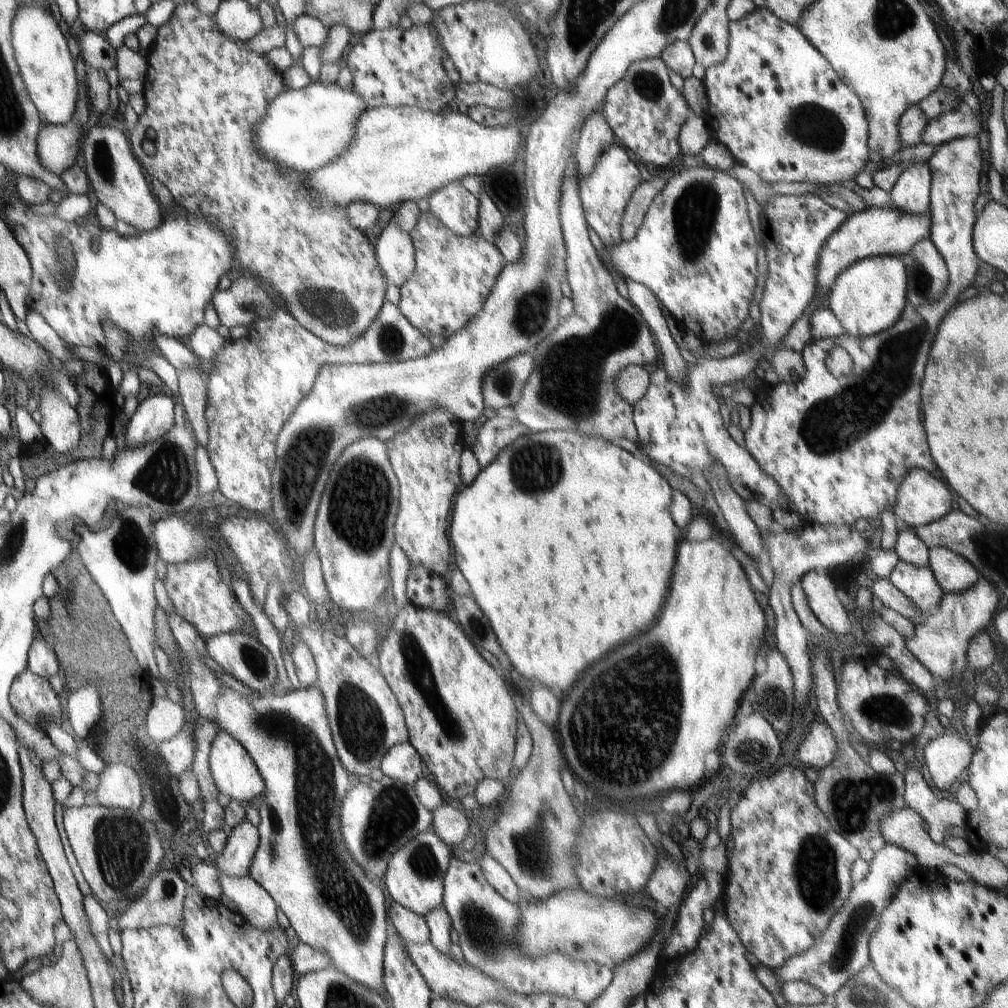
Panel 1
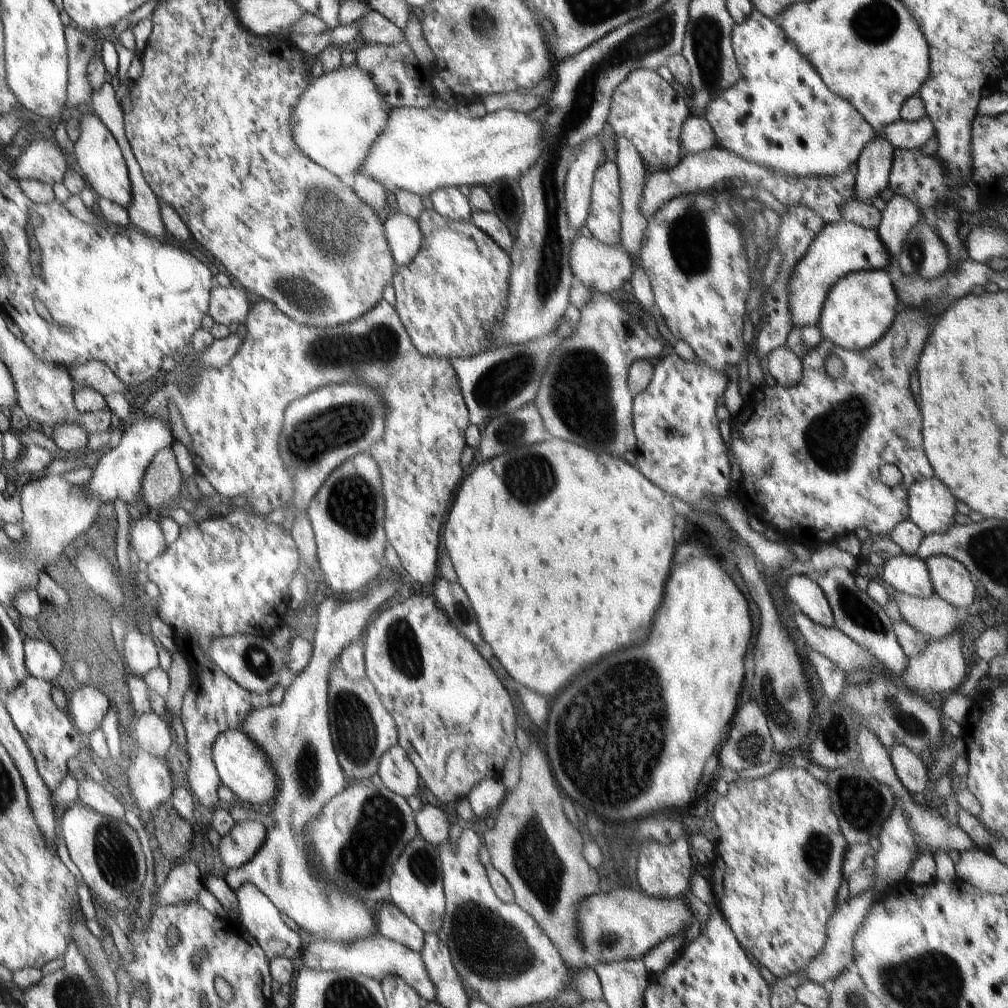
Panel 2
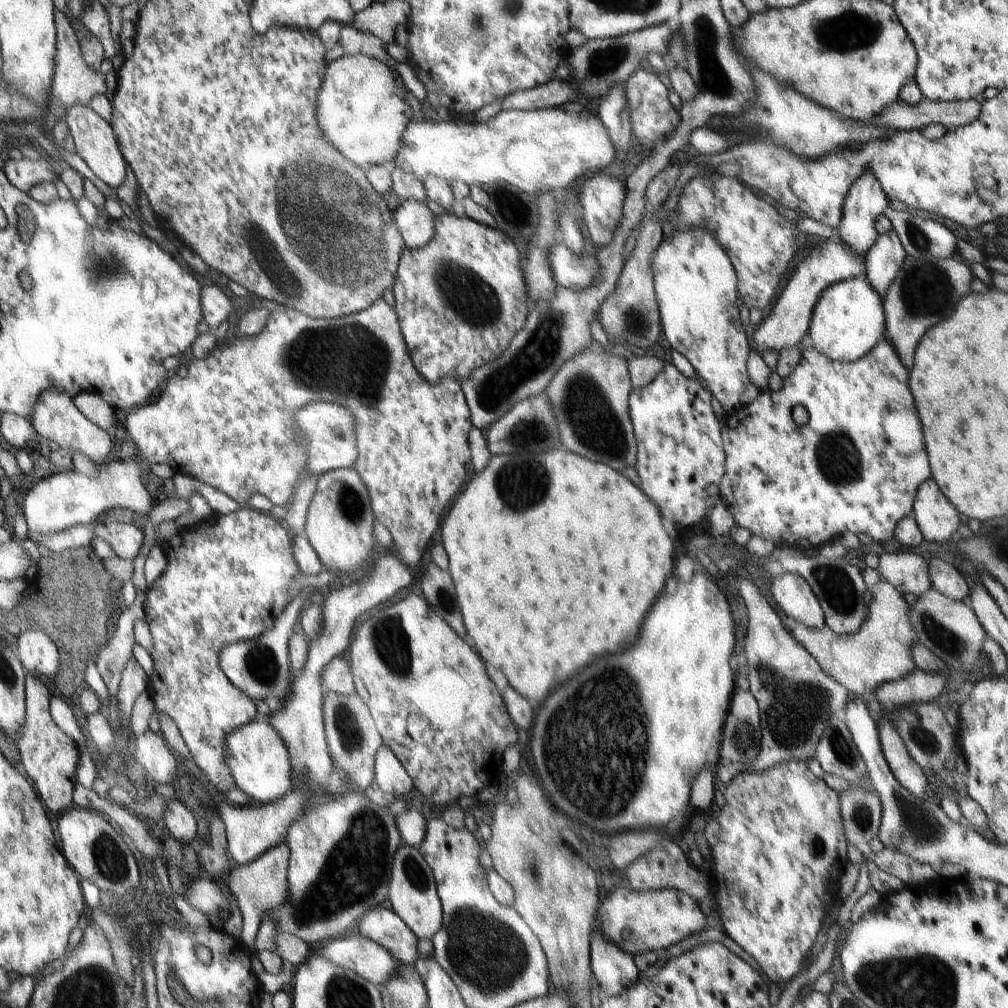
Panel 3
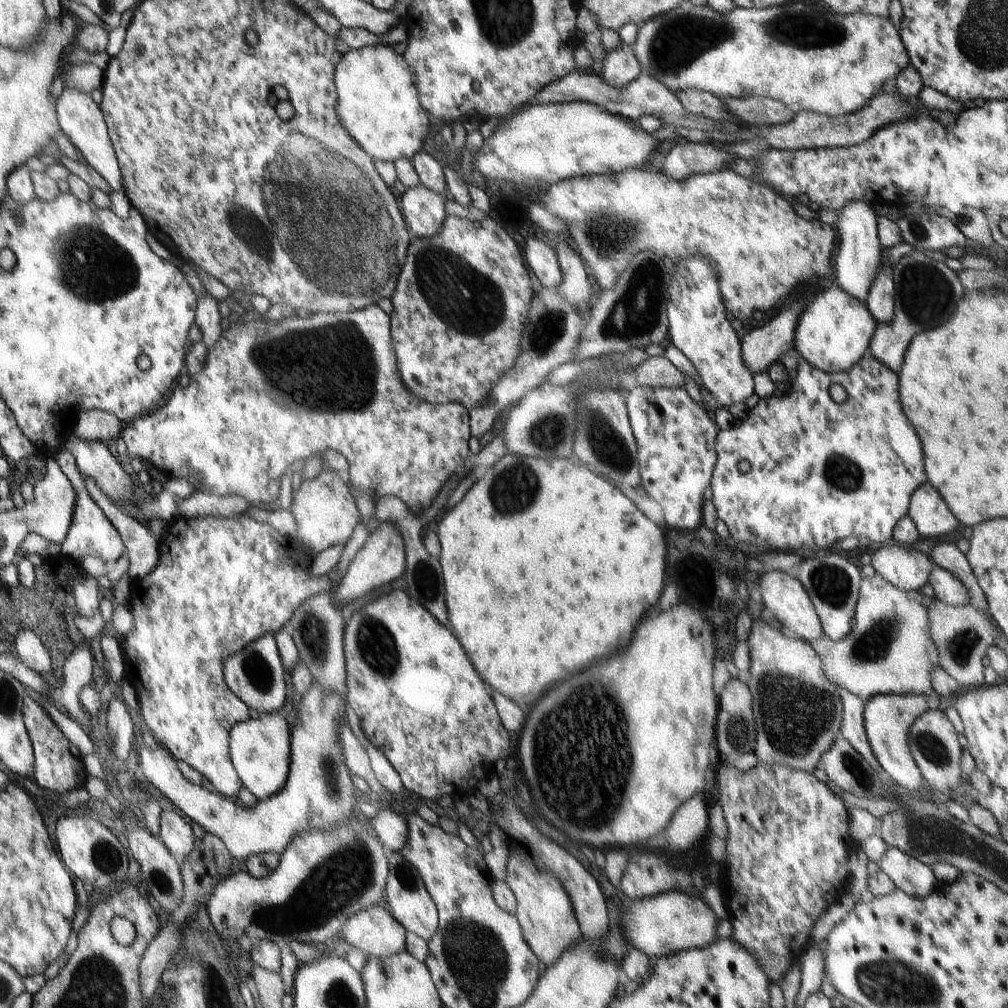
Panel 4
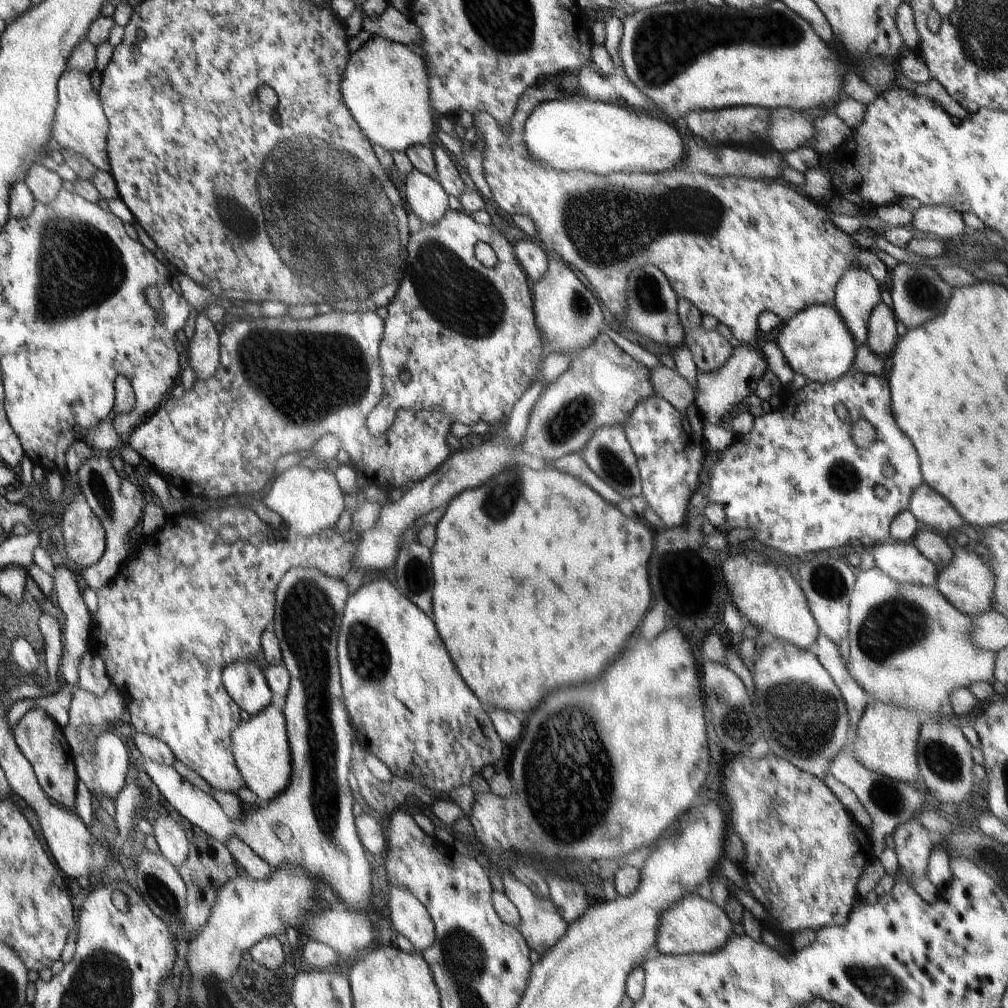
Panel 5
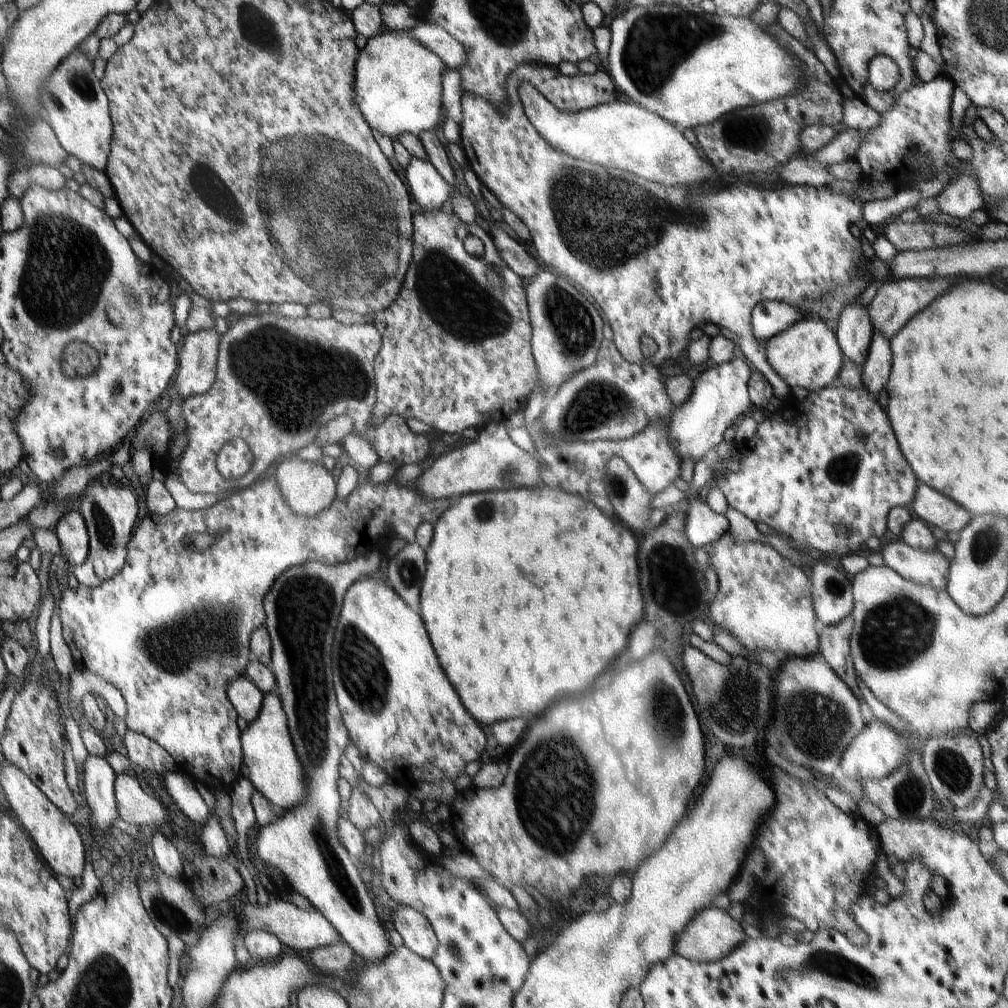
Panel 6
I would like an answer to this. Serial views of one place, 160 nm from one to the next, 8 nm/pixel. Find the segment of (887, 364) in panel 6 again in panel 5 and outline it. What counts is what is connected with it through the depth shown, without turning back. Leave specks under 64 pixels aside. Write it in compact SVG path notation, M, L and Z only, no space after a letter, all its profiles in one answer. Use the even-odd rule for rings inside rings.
M883 301L872 310L867 325L867 342L870 351L876 356L889 357L894 352L899 337L895 318L894 310Z

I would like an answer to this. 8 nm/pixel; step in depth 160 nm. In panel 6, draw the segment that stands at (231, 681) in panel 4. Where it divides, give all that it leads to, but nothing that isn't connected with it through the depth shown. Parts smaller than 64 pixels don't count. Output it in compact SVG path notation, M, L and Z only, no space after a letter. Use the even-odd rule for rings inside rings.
M246 676L234 679L227 686L227 697L236 709L237 715L244 718L248 724L254 722L259 715L264 693Z

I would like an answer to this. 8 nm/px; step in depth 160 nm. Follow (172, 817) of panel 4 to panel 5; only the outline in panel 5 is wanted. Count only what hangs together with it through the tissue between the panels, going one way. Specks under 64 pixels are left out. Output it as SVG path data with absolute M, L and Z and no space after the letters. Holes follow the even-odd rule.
M160 816L153 827L159 852L178 869L188 858L190 844L180 824L170 816Z

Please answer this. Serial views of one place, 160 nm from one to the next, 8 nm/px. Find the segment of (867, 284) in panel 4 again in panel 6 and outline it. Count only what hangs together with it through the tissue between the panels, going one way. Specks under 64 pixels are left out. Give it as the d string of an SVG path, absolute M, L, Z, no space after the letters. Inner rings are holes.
M855 297L841 309L835 337L844 356L863 368L872 342L873 328L867 313L868 305L860 307L857 304L859 298Z

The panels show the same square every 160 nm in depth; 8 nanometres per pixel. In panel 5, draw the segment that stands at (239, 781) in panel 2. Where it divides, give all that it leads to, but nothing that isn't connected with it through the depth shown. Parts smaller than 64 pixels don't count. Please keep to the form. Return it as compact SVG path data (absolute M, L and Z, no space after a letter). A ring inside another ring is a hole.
M272 703L250 720L241 721L232 732L230 744L236 768L244 780L245 787L252 790L264 803L273 800L288 788L292 764L285 718Z

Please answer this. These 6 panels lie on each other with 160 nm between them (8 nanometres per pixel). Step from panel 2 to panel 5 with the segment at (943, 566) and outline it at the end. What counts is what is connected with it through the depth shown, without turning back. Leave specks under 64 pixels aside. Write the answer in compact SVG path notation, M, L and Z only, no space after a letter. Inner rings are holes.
M954 547L952 562L936 576L936 590L944 596L944 599L952 604L959 612L967 616L982 614L991 610L992 590L994 590L994 578L986 564L982 564L980 557L970 552L967 547Z

